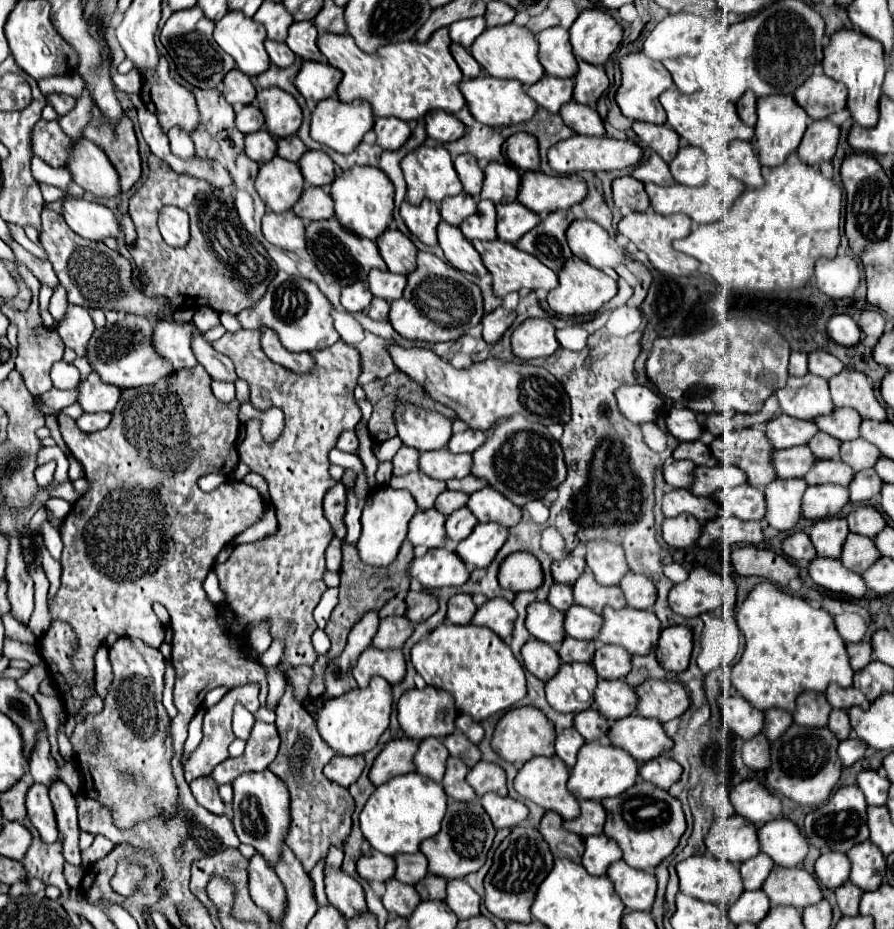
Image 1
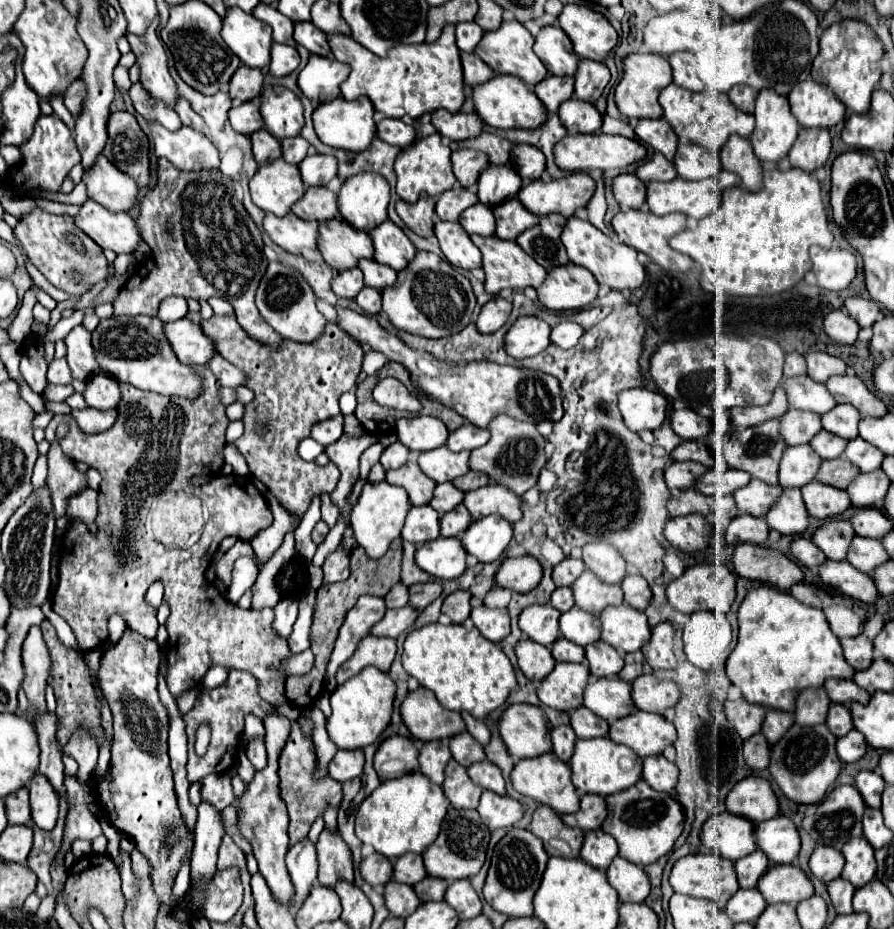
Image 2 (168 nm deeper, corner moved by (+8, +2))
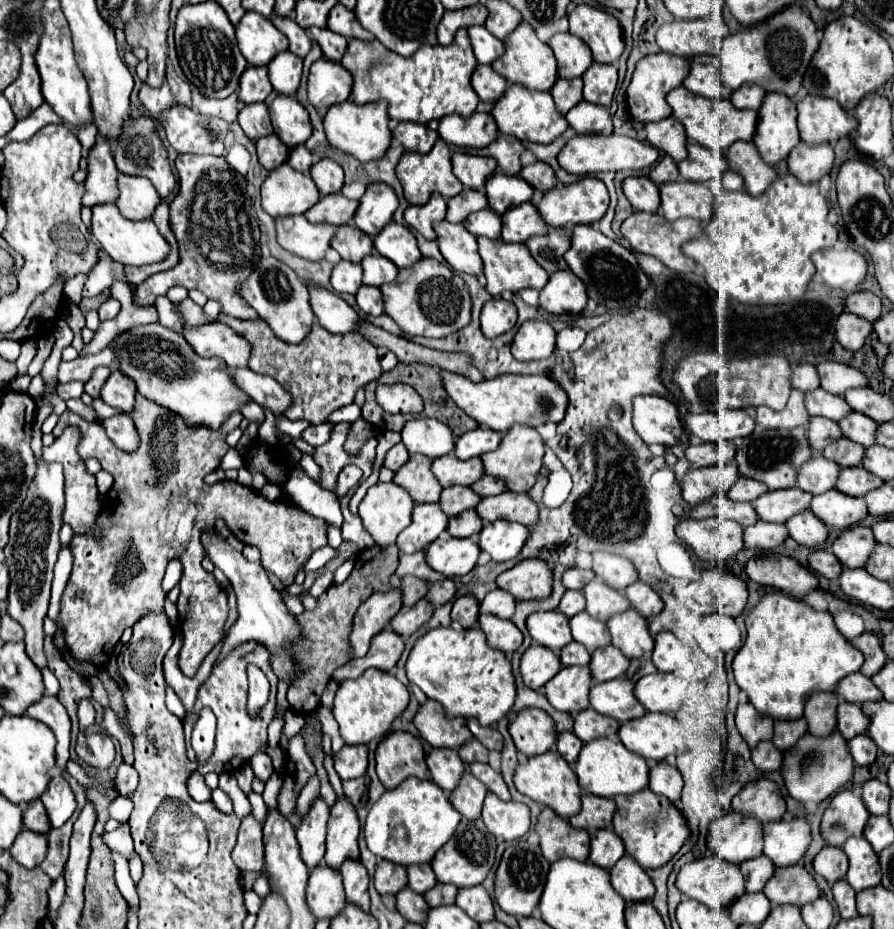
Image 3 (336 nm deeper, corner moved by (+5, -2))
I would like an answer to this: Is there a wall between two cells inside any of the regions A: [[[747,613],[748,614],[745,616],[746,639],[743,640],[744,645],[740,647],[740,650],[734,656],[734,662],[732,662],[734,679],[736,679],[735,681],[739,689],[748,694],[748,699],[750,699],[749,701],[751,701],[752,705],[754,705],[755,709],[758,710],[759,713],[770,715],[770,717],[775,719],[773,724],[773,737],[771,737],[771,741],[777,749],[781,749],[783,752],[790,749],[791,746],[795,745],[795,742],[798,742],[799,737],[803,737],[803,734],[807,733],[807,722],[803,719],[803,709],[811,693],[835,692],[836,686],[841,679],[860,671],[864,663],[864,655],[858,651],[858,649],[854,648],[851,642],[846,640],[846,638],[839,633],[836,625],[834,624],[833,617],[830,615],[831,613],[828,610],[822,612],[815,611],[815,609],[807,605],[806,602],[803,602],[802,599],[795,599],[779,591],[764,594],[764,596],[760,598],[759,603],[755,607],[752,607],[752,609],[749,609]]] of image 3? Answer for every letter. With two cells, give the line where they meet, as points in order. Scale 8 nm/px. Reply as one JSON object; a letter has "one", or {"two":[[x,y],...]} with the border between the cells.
{"A":{"two":[[802,718],[788,719],[775,720]]}}

